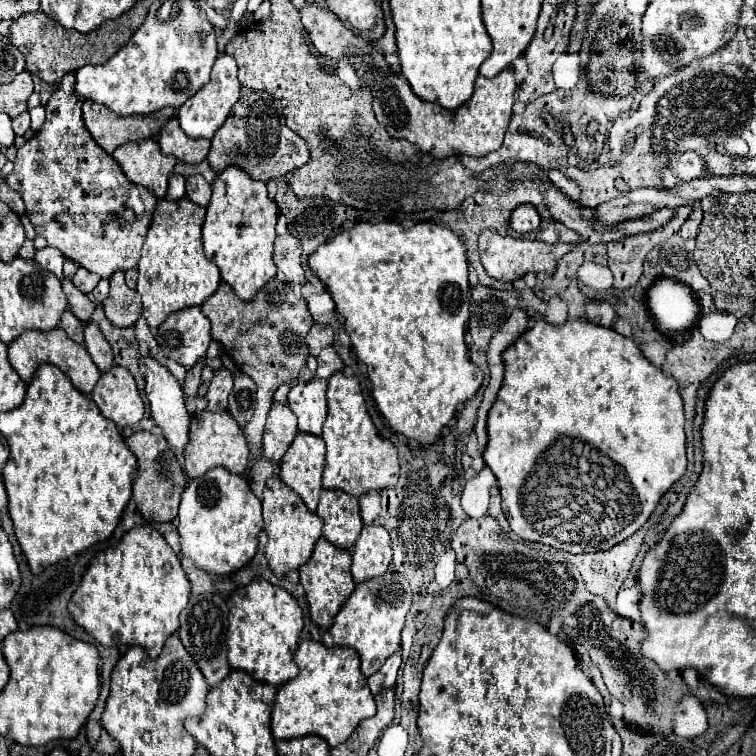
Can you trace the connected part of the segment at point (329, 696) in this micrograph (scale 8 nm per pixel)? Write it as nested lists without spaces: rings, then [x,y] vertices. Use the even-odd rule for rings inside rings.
[[[305,640],[295,650],[295,662],[299,666],[297,678],[277,690],[271,714],[271,732],[275,740],[317,734],[325,738],[329,746],[337,746],[353,734],[361,720],[375,714],[375,700],[361,674],[359,654],[353,648],[325,648],[321,642]]]

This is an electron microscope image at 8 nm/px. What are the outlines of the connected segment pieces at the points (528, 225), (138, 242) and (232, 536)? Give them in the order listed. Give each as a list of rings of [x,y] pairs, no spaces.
[[[519,204],[509,218],[509,228],[519,234],[537,230],[539,224],[541,224],[541,216],[531,204]]]
[[[69,72],[63,76],[57,90],[45,104],[47,118],[43,128],[17,150],[15,168],[5,178],[5,182],[23,196],[27,216],[35,232],[43,236],[49,246],[61,250],[65,258],[87,268],[89,272],[95,272],[101,278],[109,278],[117,268],[129,270],[137,266],[141,246],[157,206],[157,198],[147,188],[131,184],[125,174],[121,174],[121,168],[115,164],[115,160],[97,146],[83,124],[81,104],[83,100],[75,92],[75,72]]]
[[[211,468],[205,476],[191,480],[183,492],[177,518],[181,552],[183,552],[183,556],[191,558],[199,570],[225,576],[225,574],[231,574],[231,572],[243,568],[257,552],[257,534],[263,528],[261,500],[251,492],[245,476],[231,474],[225,468]]]

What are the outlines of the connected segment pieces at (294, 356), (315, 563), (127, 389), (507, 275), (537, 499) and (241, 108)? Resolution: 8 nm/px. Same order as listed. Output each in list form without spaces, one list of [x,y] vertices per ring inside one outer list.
[[[271,280],[261,288],[261,292],[251,300],[241,300],[233,288],[225,282],[217,288],[213,296],[209,296],[201,304],[203,314],[211,320],[211,336],[213,340],[221,342],[235,364],[255,380],[257,384],[257,410],[249,426],[243,428],[243,434],[249,444],[249,464],[245,474],[251,470],[257,454],[261,452],[261,436],[265,428],[267,412],[273,404],[273,394],[281,384],[295,382],[299,370],[305,366],[309,350],[305,344],[305,336],[313,326],[313,318],[307,310],[303,298],[299,298],[289,284]]]
[[[319,538],[311,560],[299,568],[299,576],[301,576],[301,584],[305,588],[305,596],[309,602],[311,620],[321,628],[331,628],[333,618],[337,616],[345,600],[355,590],[355,582],[351,578],[351,554],[347,550],[335,548],[325,538]]]
[[[113,366],[105,372],[91,392],[91,398],[99,406],[101,414],[113,420],[119,428],[137,424],[145,412],[135,378],[123,366]]]
[[[483,230],[479,234],[479,256],[485,272],[491,278],[497,278],[501,282],[513,282],[517,278],[523,278],[527,272],[553,272],[559,264],[559,260],[573,250],[571,244],[543,244],[539,240],[527,240],[527,238],[511,238],[501,236],[495,230]]]
[[[537,320],[533,328],[527,328],[503,352],[503,364],[505,364],[503,384],[487,416],[487,446],[483,450],[483,460],[493,470],[499,482],[499,490],[503,498],[503,512],[509,520],[511,530],[529,542],[541,542],[541,544],[547,544],[547,546],[553,546],[571,554],[609,550],[611,546],[635,534],[637,532],[637,506],[643,506],[643,504],[647,506],[647,502],[643,500],[661,500],[663,490],[669,490],[671,484],[677,482],[685,474],[685,468],[687,468],[683,400],[679,396],[677,382],[671,376],[667,376],[661,368],[653,366],[641,354],[633,338],[625,338],[617,334],[613,328],[591,324],[587,320],[567,320],[565,324],[559,324],[559,326],[549,324],[545,320]]]
[[[243,90],[239,102],[233,106],[229,120],[215,132],[207,162],[213,172],[223,172],[227,166],[245,170],[253,180],[269,182],[285,176],[289,170],[307,164],[309,150],[305,140],[287,128],[283,108],[277,98],[267,92]]]

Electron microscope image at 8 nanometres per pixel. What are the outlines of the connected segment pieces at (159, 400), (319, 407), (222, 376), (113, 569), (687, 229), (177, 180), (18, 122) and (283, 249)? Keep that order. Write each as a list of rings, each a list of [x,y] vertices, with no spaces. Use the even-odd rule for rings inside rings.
[[[149,352],[147,354],[141,354],[139,358],[147,372],[145,372],[145,392],[147,392],[147,398],[149,398],[149,404],[151,404],[151,416],[153,420],[157,422],[157,426],[163,430],[165,438],[167,438],[167,444],[173,452],[183,452],[187,440],[189,440],[189,422],[191,422],[191,414],[187,412],[185,408],[185,400],[183,400],[183,390],[181,390],[181,384],[175,380],[175,376],[163,366],[159,364]]]
[[[313,378],[311,382],[297,382],[289,392],[289,408],[299,418],[299,430],[307,434],[321,434],[327,400],[325,400],[327,382]]]
[[[221,368],[215,372],[211,384],[209,384],[209,392],[207,392],[207,410],[209,412],[219,412],[219,410],[227,410],[227,396],[233,388],[233,376],[229,370]]]
[[[139,526],[129,530],[115,548],[109,548],[91,560],[69,602],[69,612],[73,620],[85,628],[87,634],[93,634],[93,638],[103,646],[141,646],[149,658],[157,658],[167,636],[179,630],[179,614],[187,606],[189,592],[191,584],[177,554],[167,546],[165,538],[151,526]]]
[[[695,204],[691,216],[685,220],[685,224],[681,226],[679,234],[681,234],[683,238],[695,238],[697,232],[699,232],[699,224],[701,224],[701,208],[699,208],[699,204]]]
[[[171,176],[165,200],[181,200],[183,196],[185,196],[185,178],[183,176]]]
[[[29,112],[13,118],[13,132],[15,132],[17,136],[23,136],[27,130],[29,130]]]
[[[277,236],[275,240],[275,252],[273,262],[277,270],[285,276],[285,282],[289,284],[305,284],[305,274],[301,266],[301,242],[291,236]]]

